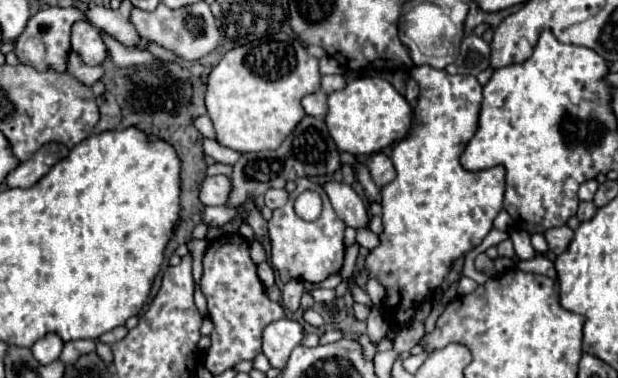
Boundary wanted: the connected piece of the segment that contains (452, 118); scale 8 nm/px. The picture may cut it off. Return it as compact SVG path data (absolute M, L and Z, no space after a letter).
M414 66L410 76L420 86L412 130L408 132L408 138L400 140L392 148L390 158L396 168L396 178L380 190L384 230L378 236L380 244L370 250L364 260L368 278L378 280L386 290L384 306L394 332L400 330L396 320L398 314L418 308L422 302L430 300L438 292L452 264L484 240L484 236L492 230L492 222L502 210L504 200L504 168L496 166L490 170L468 172L460 166L460 154L478 128L478 110L482 102L482 86L478 80L474 76L450 76L448 72L432 66Z

